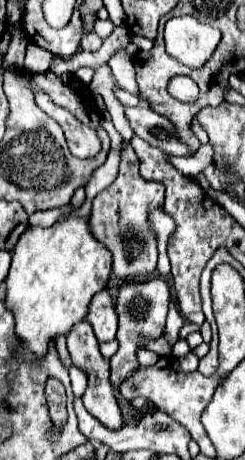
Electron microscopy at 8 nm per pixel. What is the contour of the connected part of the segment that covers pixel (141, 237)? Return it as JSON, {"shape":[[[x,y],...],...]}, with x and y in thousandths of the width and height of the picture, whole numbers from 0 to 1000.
{"shape":[[[527,309],[494,322],[494,357],[469,396],[404,417],[363,470],[371,509],[461,552],[461,591],[502,609],[518,600],[616,600],[641,583],[641,517],[608,483],[624,452],[665,452],[673,409],[649,396],[600,396],[559,374],[559,339]]]}

